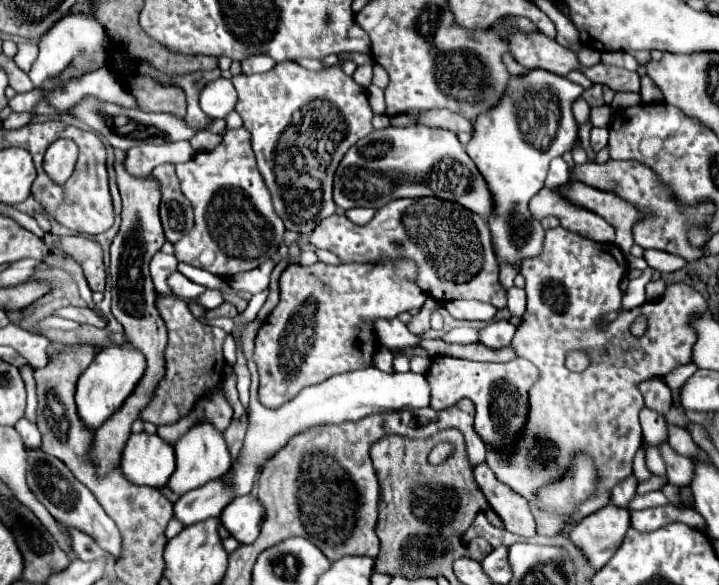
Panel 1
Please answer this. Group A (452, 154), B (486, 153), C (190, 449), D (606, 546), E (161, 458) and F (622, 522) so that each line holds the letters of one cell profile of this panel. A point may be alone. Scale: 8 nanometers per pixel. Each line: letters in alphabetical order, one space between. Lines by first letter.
A
B
C
D F
E

